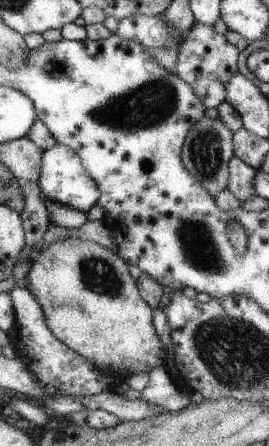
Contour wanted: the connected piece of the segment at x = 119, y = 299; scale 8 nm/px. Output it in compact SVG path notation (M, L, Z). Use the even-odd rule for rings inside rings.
M78 238L53 241L32 258L32 265L24 279L29 281L26 289L40 303L41 313L52 335L88 359L94 367L102 371L118 371L124 379L138 373L150 373L154 367L164 364L167 353L152 324L154 309L140 297L136 279L130 274L127 263L110 249Z

